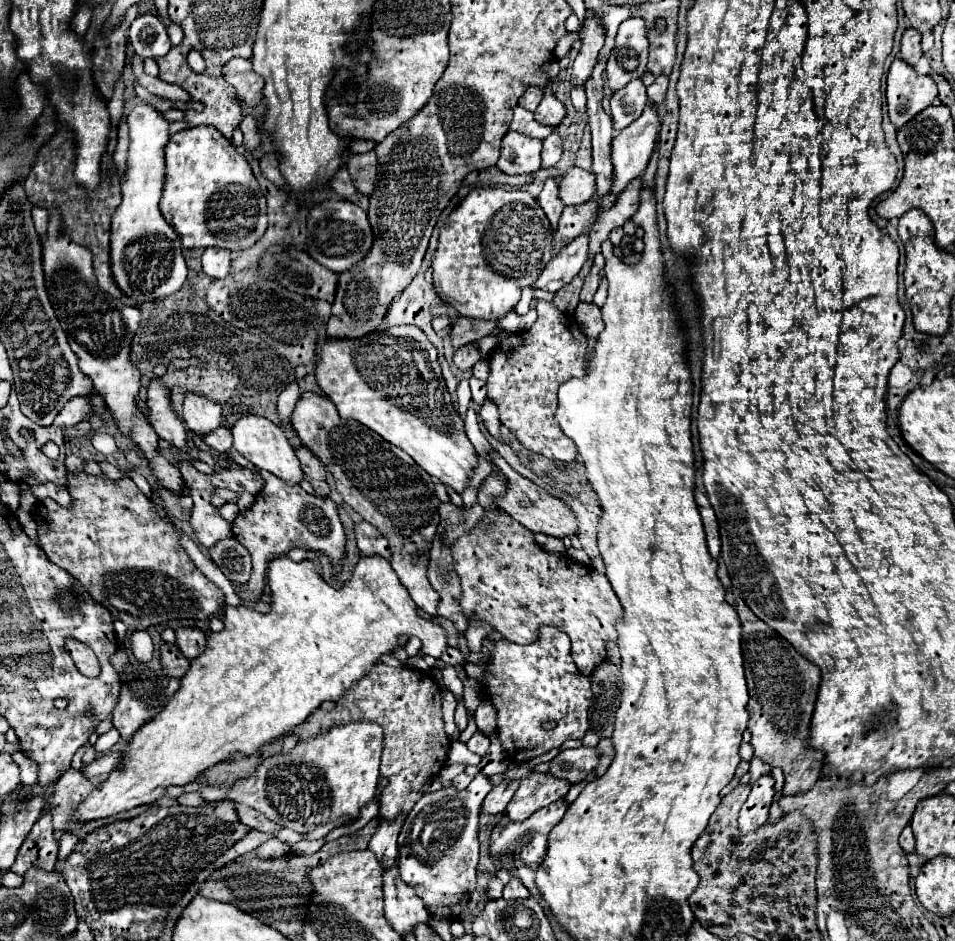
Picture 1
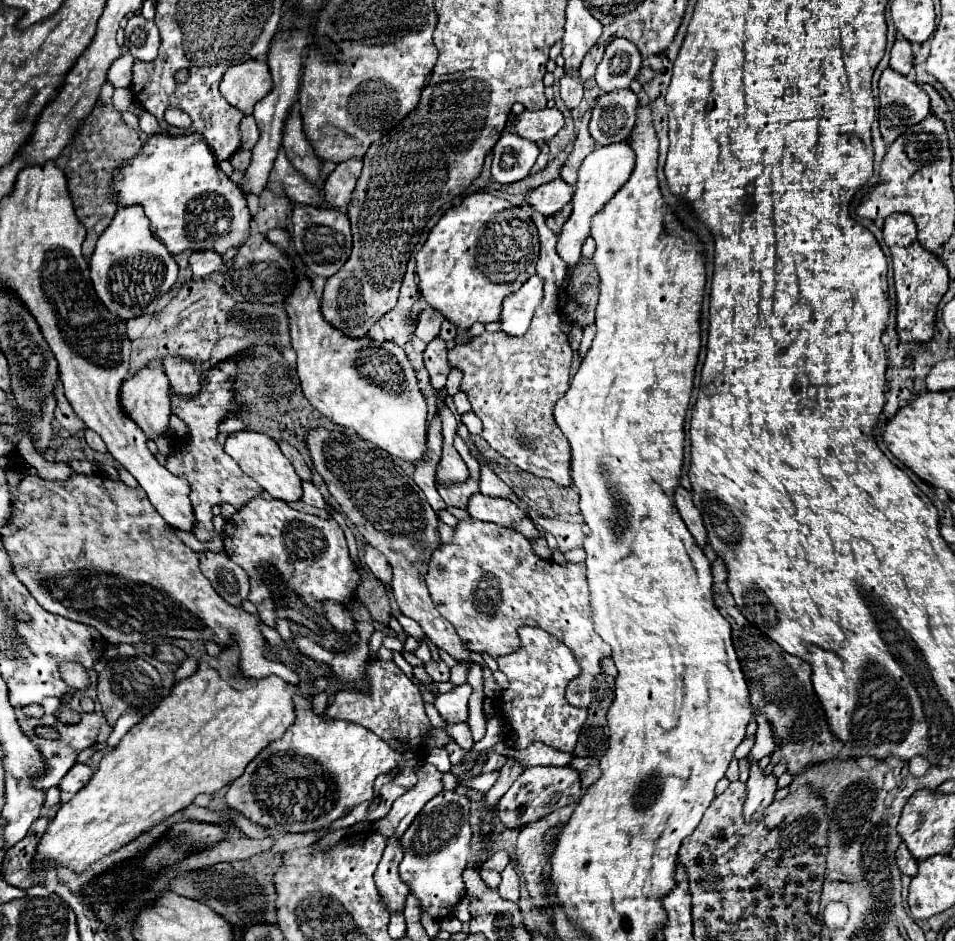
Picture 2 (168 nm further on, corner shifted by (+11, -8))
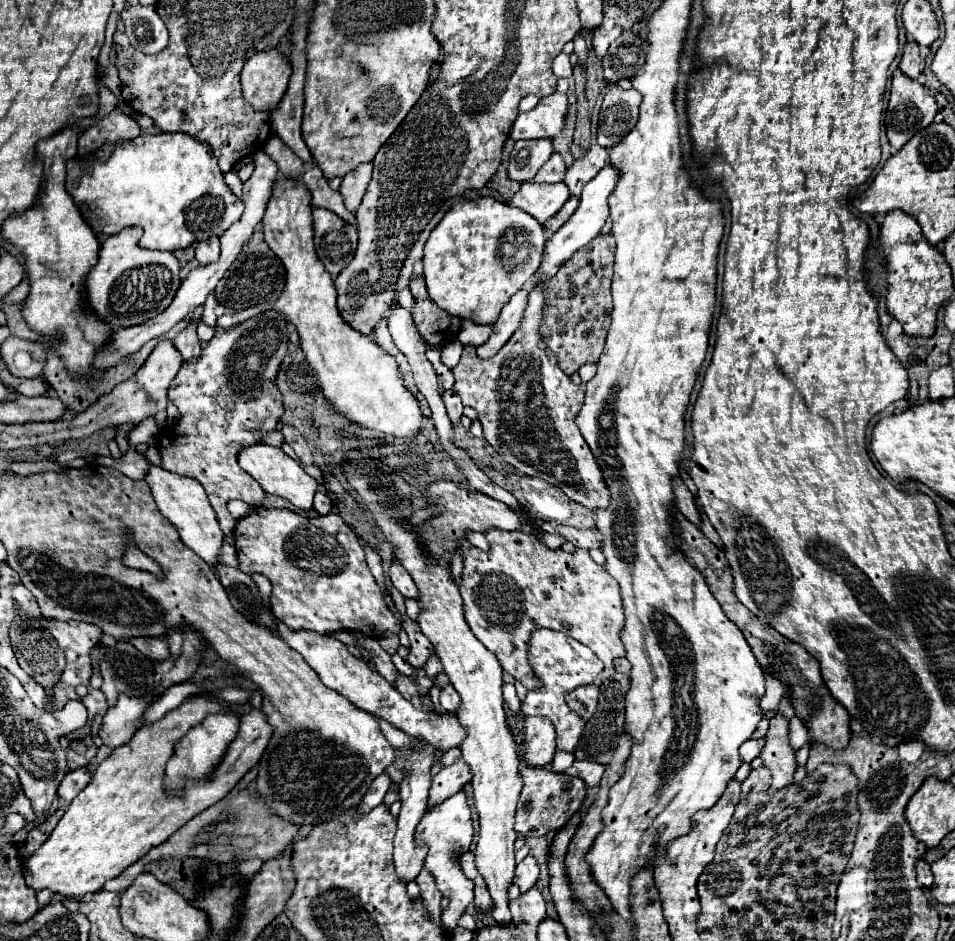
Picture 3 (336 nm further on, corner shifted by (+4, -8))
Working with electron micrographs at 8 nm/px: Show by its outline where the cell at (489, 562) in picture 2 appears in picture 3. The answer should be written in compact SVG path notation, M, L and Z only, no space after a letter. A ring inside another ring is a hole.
M489 530L485 536L491 548L483 552L473 546L467 550L463 562L459 592L463 596L467 624L485 648L499 658L503 670L527 690L539 686L529 660L523 658L523 642L529 642L531 630L551 628L587 644L603 660L605 668L595 682L567 694L567 706L587 722L597 708L601 682L615 672L613 660L625 656L621 642L625 616L619 584L587 550L577 550L575 554L551 550L543 542L537 542L535 536L519 530Z

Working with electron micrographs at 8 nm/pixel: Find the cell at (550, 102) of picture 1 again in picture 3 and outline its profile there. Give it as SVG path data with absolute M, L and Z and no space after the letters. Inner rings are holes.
M555 92L551 96L541 98L537 108L531 112L519 114L513 128L511 138L555 138L565 126L565 112L567 112L567 96Z

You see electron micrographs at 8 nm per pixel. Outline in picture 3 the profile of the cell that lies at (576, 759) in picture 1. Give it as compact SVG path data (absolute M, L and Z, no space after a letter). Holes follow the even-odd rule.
M523 764L519 768L519 774L523 778L523 790L517 804L515 830L525 838L541 838L547 836L549 832L557 832L567 824L567 820L581 808L585 800L587 786L575 776L557 774L549 768L533 768Z

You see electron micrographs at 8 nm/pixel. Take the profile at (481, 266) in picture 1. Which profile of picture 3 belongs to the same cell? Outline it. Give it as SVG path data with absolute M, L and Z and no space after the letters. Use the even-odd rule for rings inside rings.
M493 196L461 202L447 210L443 220L433 228L427 244L425 244L425 280L427 292L437 306L453 316L473 320L477 324L495 324L501 308L511 300L511 294L519 292L523 284L537 272L541 264L541 254L545 246L543 226L529 216L527 212L507 206Z

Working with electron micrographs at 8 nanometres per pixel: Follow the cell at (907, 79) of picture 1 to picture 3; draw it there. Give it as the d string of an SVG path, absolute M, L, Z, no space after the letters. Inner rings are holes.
M895 70L893 84L891 84L891 98L889 98L889 106L887 106L887 112L885 112L887 138L889 138L891 146L895 148L895 152L901 146L905 146L919 130L929 126L933 122L935 114L937 114L935 98L917 80L911 80L901 70Z

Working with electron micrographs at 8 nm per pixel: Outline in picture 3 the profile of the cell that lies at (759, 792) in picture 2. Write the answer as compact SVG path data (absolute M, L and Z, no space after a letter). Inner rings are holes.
M781 714L769 720L769 730L765 734L765 748L761 752L763 766L771 770L771 794L793 782L793 772L797 768L795 750L789 744L789 720Z

